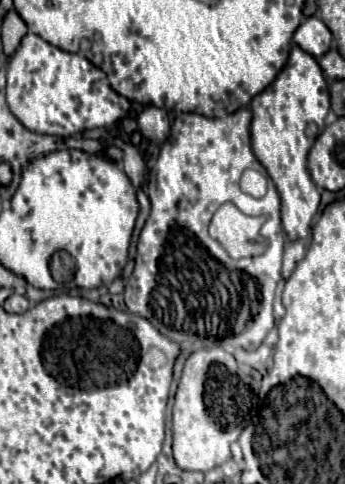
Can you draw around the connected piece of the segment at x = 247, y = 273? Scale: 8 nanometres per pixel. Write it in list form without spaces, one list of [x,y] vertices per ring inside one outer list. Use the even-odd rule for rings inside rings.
[[[241,108],[235,114],[229,114],[227,118],[207,118],[207,116],[199,116],[199,114],[179,114],[171,126],[171,136],[169,140],[161,146],[161,154],[159,160],[155,164],[155,168],[151,170],[151,178],[149,178],[149,186],[147,186],[147,196],[151,200],[151,212],[149,218],[141,230],[139,236],[139,244],[137,244],[137,256],[135,256],[135,268],[133,274],[127,278],[125,284],[125,304],[129,308],[129,312],[137,312],[139,316],[147,318],[163,336],[171,338],[173,342],[197,342],[203,340],[205,346],[211,344],[231,344],[235,348],[245,348],[245,350],[255,350],[265,336],[269,334],[269,330],[275,326],[273,320],[273,300],[275,300],[275,288],[277,282],[281,278],[281,254],[283,254],[283,228],[281,228],[281,200],[279,200],[279,192],[275,188],[273,182],[269,182],[269,192],[263,198],[253,198],[245,192],[241,192],[239,188],[239,178],[243,174],[243,170],[253,168],[259,172],[265,172],[265,168],[261,166],[261,162],[255,158],[253,150],[251,150],[251,140],[249,140],[249,126],[251,126],[251,112],[249,108]],[[225,202],[233,202],[241,212],[251,212],[251,216],[267,216],[271,222],[271,230],[267,232],[265,228],[265,238],[267,238],[267,248],[263,254],[253,256],[253,258],[241,258],[241,260],[233,260],[227,256],[227,252],[223,250],[223,246],[219,246],[219,242],[215,242],[209,234],[207,234],[207,226],[215,214],[215,210],[225,204]]]

